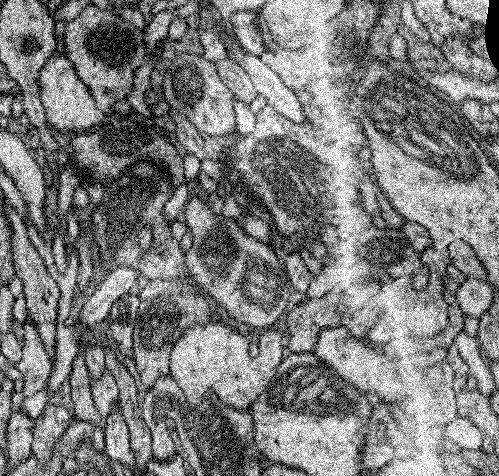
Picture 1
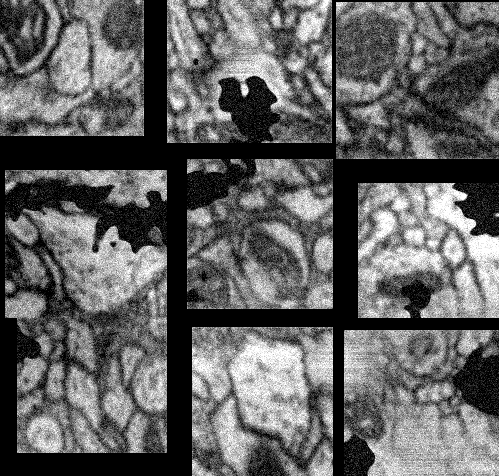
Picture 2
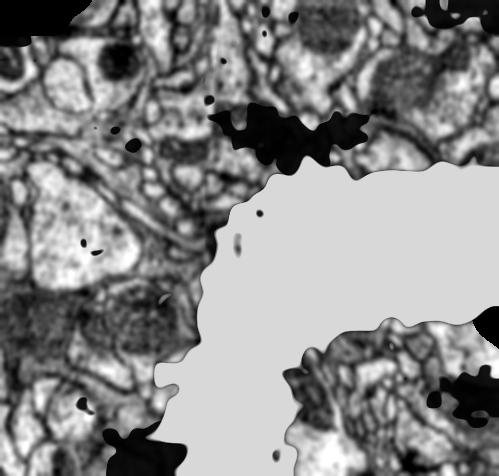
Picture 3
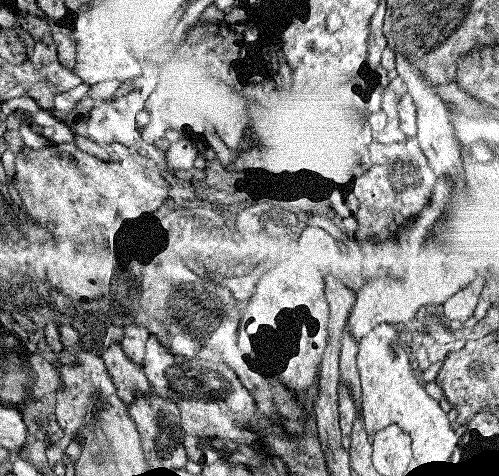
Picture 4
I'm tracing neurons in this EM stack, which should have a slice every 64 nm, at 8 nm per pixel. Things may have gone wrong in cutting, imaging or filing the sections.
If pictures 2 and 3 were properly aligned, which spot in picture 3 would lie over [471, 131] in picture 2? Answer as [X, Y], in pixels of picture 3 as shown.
[417, 122]

